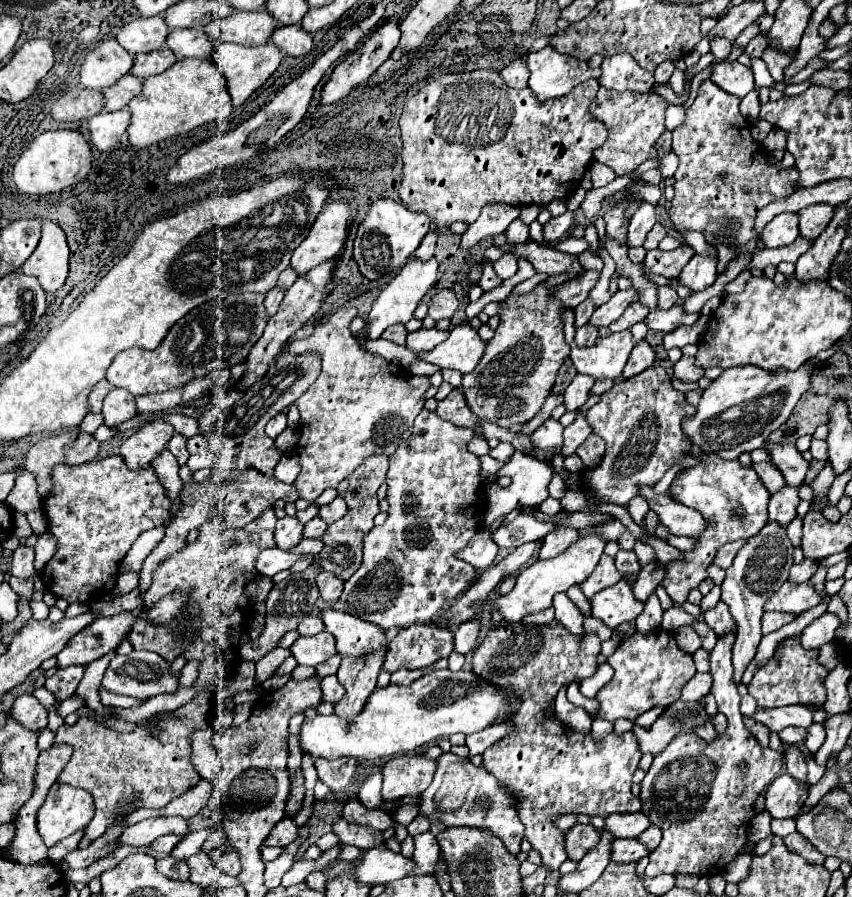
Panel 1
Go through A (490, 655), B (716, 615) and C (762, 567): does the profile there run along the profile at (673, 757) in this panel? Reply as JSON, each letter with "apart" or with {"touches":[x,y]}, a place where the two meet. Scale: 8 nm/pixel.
{"A":{"touches":[641,802]},"B":{"touches":[726,632]},"C":{"touches":[731,659]}}

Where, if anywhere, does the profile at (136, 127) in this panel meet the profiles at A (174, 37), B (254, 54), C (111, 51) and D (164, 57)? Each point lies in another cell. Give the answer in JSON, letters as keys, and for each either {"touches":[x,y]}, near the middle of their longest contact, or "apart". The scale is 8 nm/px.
{"A":{"touches":[194,57]},"B":{"touches":[225,80]},"C":"apart","D":{"touches":[162,72]}}

